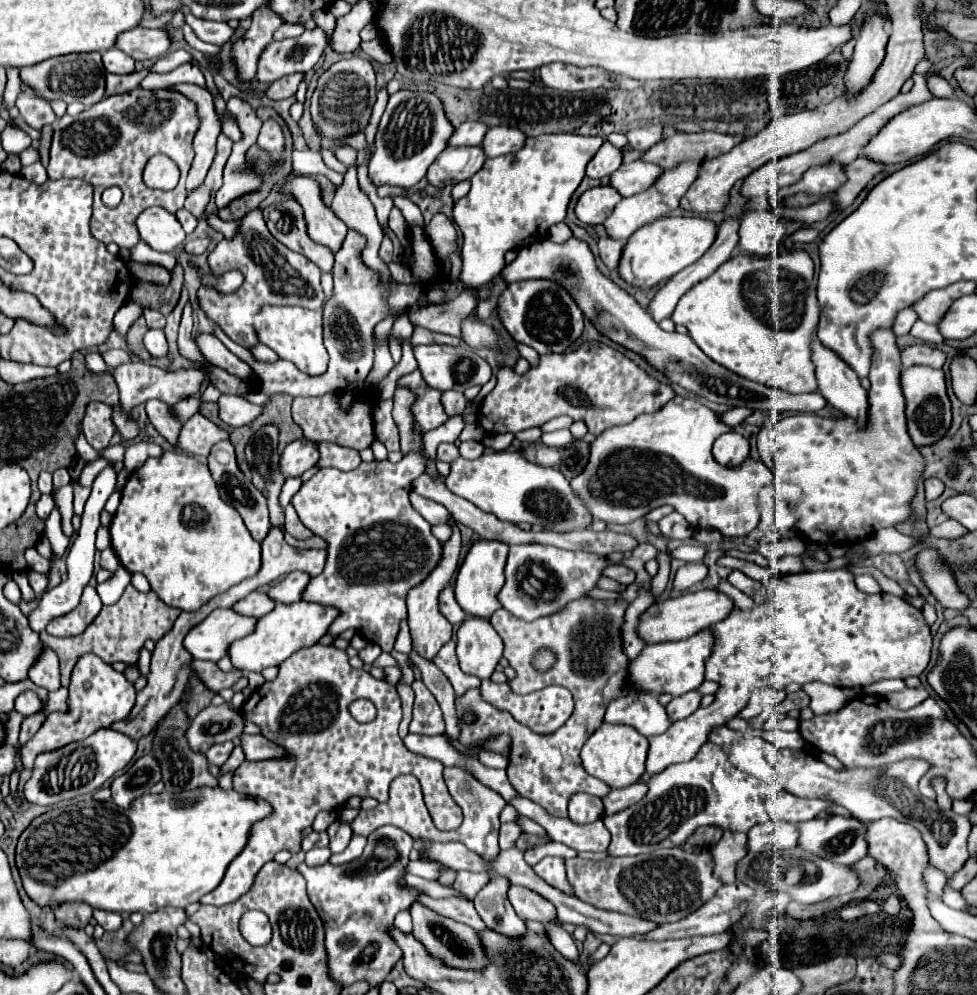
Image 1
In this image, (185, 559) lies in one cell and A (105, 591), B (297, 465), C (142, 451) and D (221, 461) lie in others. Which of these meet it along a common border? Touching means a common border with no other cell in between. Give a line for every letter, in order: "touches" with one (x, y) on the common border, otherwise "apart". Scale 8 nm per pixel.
A: touches (127, 569)
B: apart
C: touches (145, 461)
D: touches (229, 503)

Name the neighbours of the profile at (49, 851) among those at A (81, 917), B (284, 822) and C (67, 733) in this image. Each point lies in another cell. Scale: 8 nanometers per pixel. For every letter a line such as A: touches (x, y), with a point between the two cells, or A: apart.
A: touches (73, 902)
B: touches (248, 837)
C: apart

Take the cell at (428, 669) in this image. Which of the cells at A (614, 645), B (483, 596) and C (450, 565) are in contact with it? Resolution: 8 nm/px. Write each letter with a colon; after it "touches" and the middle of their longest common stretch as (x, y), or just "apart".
A: touches (457, 717)
B: apart
C: touches (421, 656)

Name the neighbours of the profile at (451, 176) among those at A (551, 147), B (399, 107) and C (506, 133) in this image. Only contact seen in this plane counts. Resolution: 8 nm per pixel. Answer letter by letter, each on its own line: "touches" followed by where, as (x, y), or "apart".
A: touches (479, 170)
B: touches (435, 160)
C: touches (484, 151)

